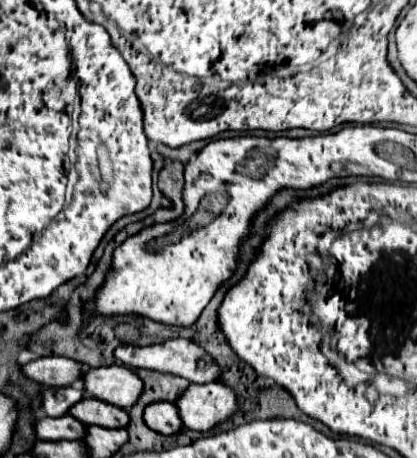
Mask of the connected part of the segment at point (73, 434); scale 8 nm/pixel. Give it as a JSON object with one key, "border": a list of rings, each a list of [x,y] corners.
{"border":[[[71,414],[61,418],[39,418],[35,422],[35,434],[41,440],[81,440],[85,424],[75,420]]]}

